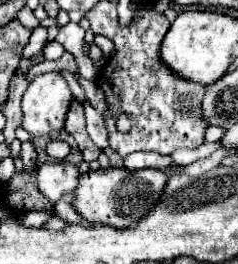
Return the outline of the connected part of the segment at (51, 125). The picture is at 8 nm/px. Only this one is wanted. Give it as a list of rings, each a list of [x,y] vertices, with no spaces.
[[[57,72],[37,76],[23,94],[23,128],[35,136],[59,136],[73,96],[67,80]]]

